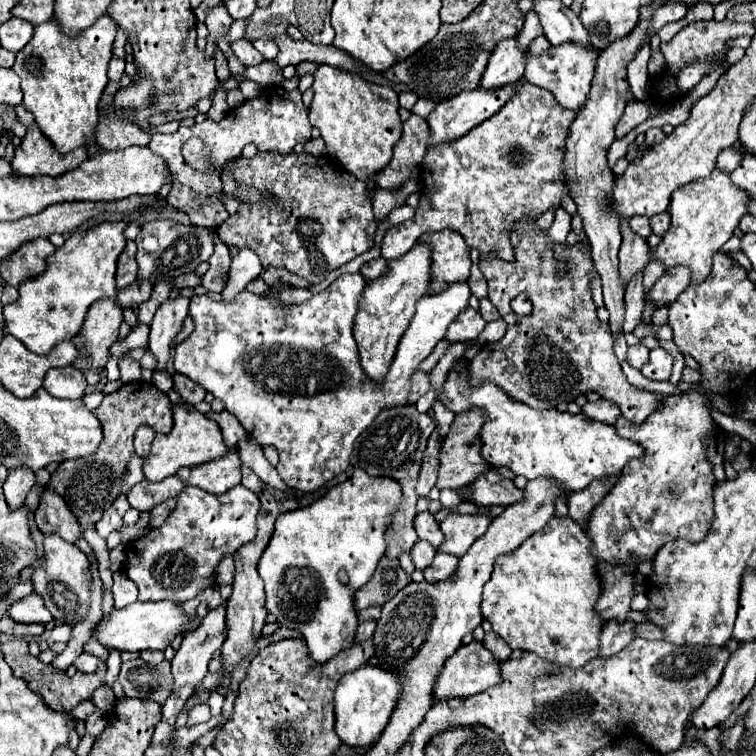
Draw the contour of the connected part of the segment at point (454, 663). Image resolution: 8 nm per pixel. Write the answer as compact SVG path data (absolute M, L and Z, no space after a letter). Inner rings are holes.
M472 640L468 646L460 646L444 664L442 674L436 680L434 688L434 700L440 698L468 698L478 692L484 692L490 686L496 686L502 682L502 672L500 672L500 662L492 656L490 650L484 648L484 644Z

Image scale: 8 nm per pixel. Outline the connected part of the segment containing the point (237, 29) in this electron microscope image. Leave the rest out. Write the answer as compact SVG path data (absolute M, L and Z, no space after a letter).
M238 19L235 20L229 30L229 44L231 45L234 40L242 38L245 33L245 28L247 25L247 19Z

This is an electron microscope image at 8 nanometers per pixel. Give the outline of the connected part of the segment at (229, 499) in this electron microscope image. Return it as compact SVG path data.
M242 484L234 486L232 490L212 496L202 488L184 486L184 490L176 498L176 510L168 516L168 520L160 528L150 528L142 538L126 544L126 576L138 586L140 602L160 602L160 600L176 600L186 602L204 592L206 588L214 586L214 572L218 562L224 554L234 554L242 544L250 542L256 536L256 516L260 512L260 498L244 488Z

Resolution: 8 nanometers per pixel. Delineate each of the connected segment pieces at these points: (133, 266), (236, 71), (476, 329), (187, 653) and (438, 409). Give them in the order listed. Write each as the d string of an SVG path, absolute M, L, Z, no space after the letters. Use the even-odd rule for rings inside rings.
M128 240L124 252L118 258L118 272L116 272L116 284L118 288L132 284L138 274L138 262L136 262L136 242Z
M231 55L228 59L228 67L231 72L231 76L237 79L240 85L245 80L241 76L245 66L236 58L235 55Z
M468 306L450 324L450 328L446 332L446 340L450 340L450 342L474 342L480 336L480 332L484 330L484 326L486 326L486 322L478 314L478 310Z
M222 606L222 608L210 610L206 614L206 618L202 620L200 628L196 628L194 632L184 634L182 646L180 646L180 650L176 652L176 656L172 660L172 676L174 676L176 688L174 688L174 694L168 698L168 702L162 706L162 720L156 726L152 744L160 744L160 740L164 740L164 736L168 736L168 732L172 732L172 726L176 724L176 718L178 718L180 710L184 708L184 702L194 694L194 688L204 680L204 676L208 672L208 662L212 660L212 654L216 650L220 650L220 646L224 642L224 626L226 626L226 610Z
M434 402L434 418L436 418L436 422L438 422L438 428L440 428L440 434L442 436L446 436L448 434L448 428L450 428L450 424L452 424L452 420L454 420L454 412L452 410L448 410L444 404L440 404L440 402Z

